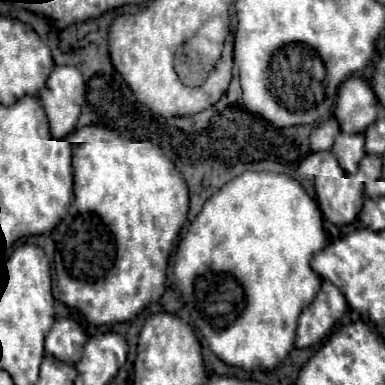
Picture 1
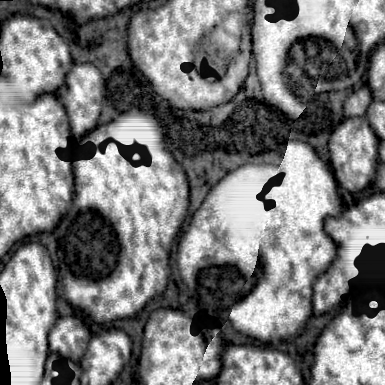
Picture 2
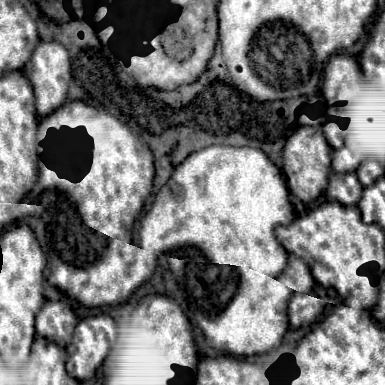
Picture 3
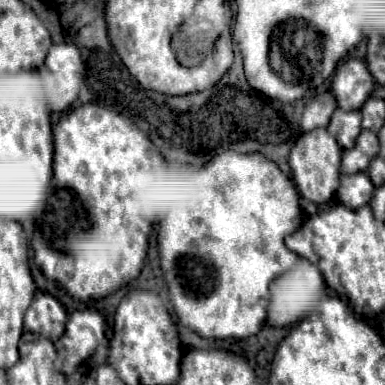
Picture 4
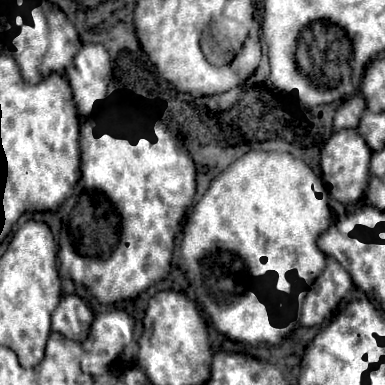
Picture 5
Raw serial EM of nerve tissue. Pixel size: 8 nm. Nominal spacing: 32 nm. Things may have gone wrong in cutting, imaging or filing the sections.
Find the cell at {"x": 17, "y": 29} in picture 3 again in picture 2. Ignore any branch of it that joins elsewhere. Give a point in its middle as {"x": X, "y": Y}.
{"x": 30, "y": 55}

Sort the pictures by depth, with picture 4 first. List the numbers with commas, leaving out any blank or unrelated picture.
4, 5, 1, 2, 3

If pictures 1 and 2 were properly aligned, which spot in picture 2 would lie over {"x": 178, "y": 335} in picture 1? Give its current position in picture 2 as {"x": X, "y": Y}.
{"x": 182, "y": 330}

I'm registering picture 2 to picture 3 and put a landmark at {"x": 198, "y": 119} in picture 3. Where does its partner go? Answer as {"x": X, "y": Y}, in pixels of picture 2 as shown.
{"x": 233, "y": 138}

